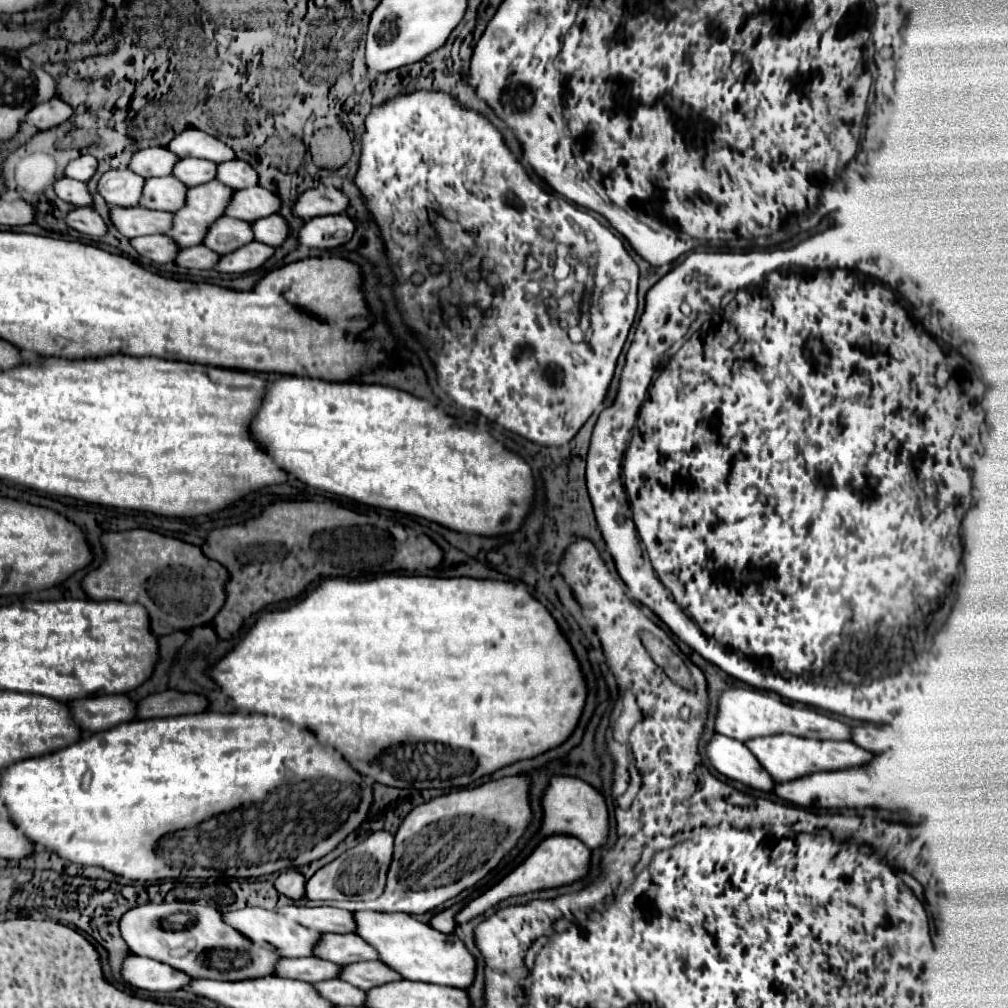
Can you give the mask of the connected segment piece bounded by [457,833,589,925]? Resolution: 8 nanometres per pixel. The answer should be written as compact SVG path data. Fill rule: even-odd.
M563 833L549 835L529 853L529 857L523 863L519 863L497 885L493 885L483 895L479 895L471 903L467 903L457 913L457 925L471 921L473 917L485 913L489 907L493 907L495 903L499 903L499 901L503 901L507 897L529 893L529 891L537 891L537 889L547 889L547 887L559 887L559 885L565 885L565 883L573 883L573 881L581 879L587 873L587 867L589 867L589 847L583 841L579 841L577 837L563 835Z

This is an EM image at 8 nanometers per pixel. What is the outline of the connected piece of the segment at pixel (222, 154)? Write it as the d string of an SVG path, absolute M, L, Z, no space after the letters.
M185 129L179 133L169 145L169 151L173 151L177 157L197 157L197 159L207 159L213 163L223 163L235 159L235 153L229 151L225 143L219 139L199 131L199 129Z

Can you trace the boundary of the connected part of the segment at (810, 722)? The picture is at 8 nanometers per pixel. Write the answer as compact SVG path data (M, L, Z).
M725 687L721 691L715 713L715 731L743 743L745 739L753 739L759 735L775 735L775 733L791 733L811 739L851 739L851 729L837 719L821 715L811 707L799 703L785 703L769 693L757 689L745 689L745 687Z

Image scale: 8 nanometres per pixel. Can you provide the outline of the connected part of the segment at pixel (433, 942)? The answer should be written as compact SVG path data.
M357 911L355 923L357 935L377 951L379 961L389 965L403 979L465 989L475 977L475 959L455 935L439 933L407 913Z

